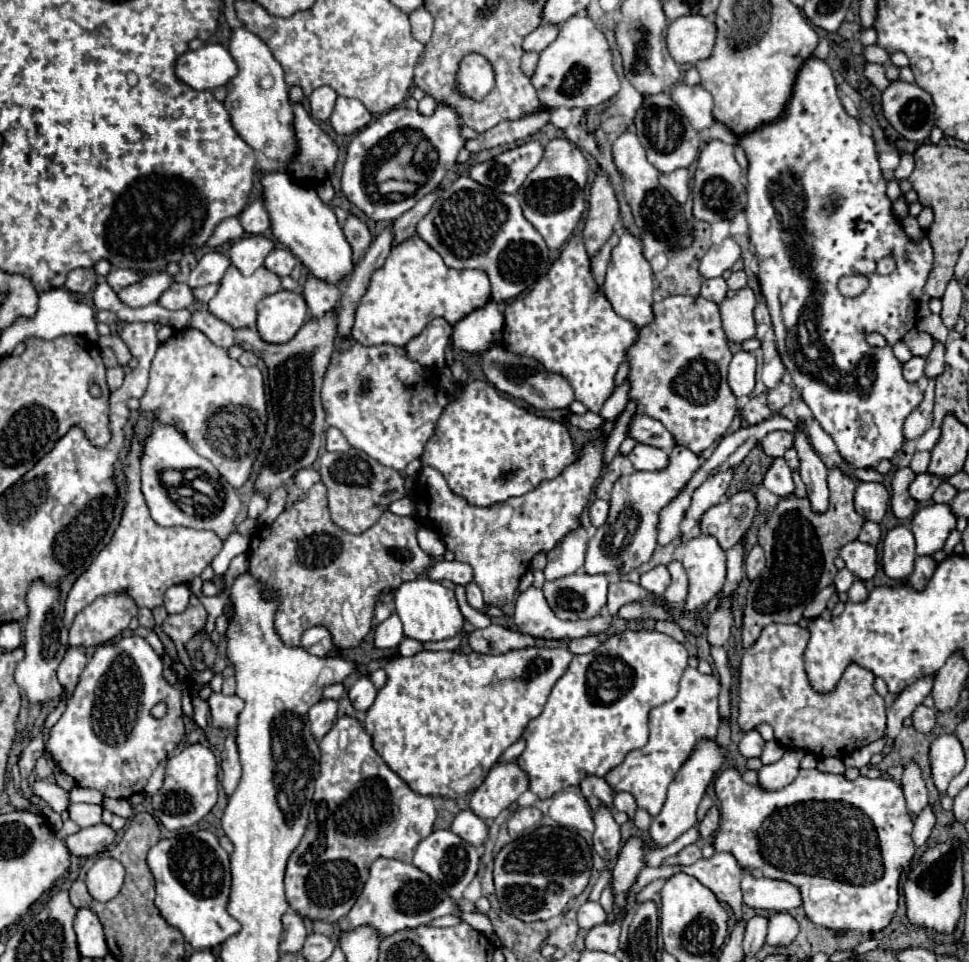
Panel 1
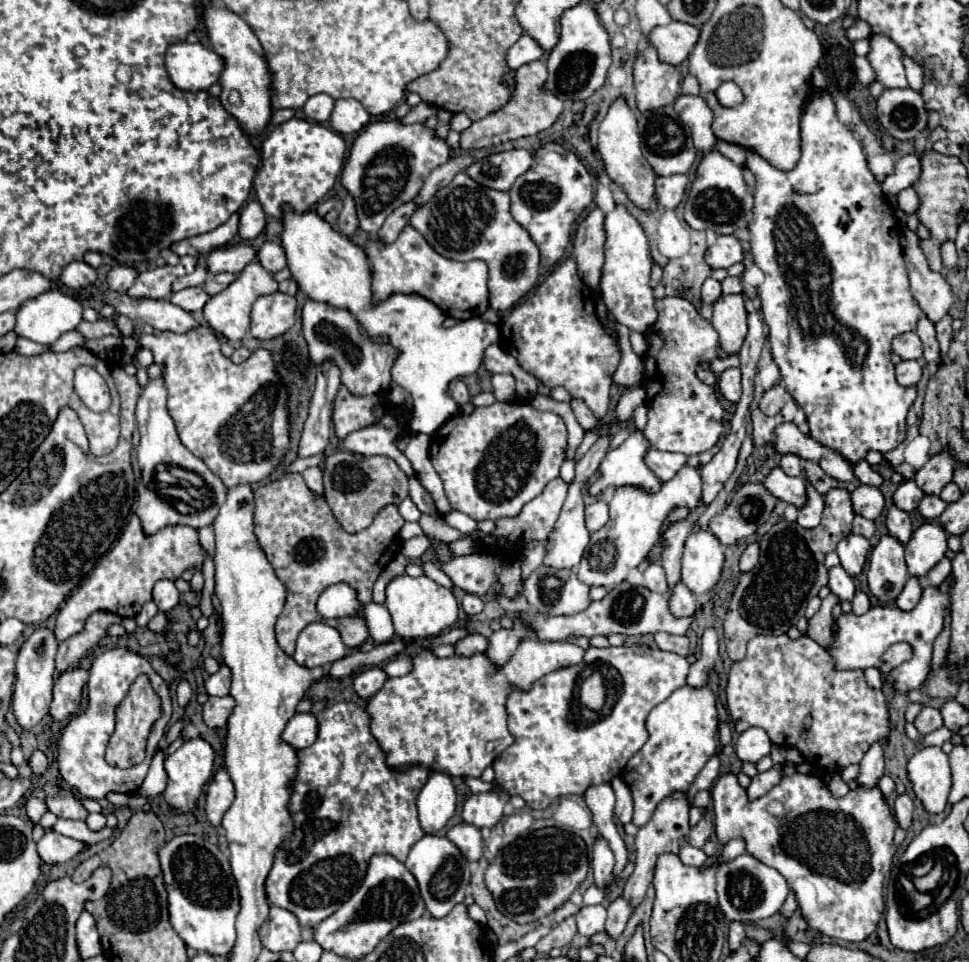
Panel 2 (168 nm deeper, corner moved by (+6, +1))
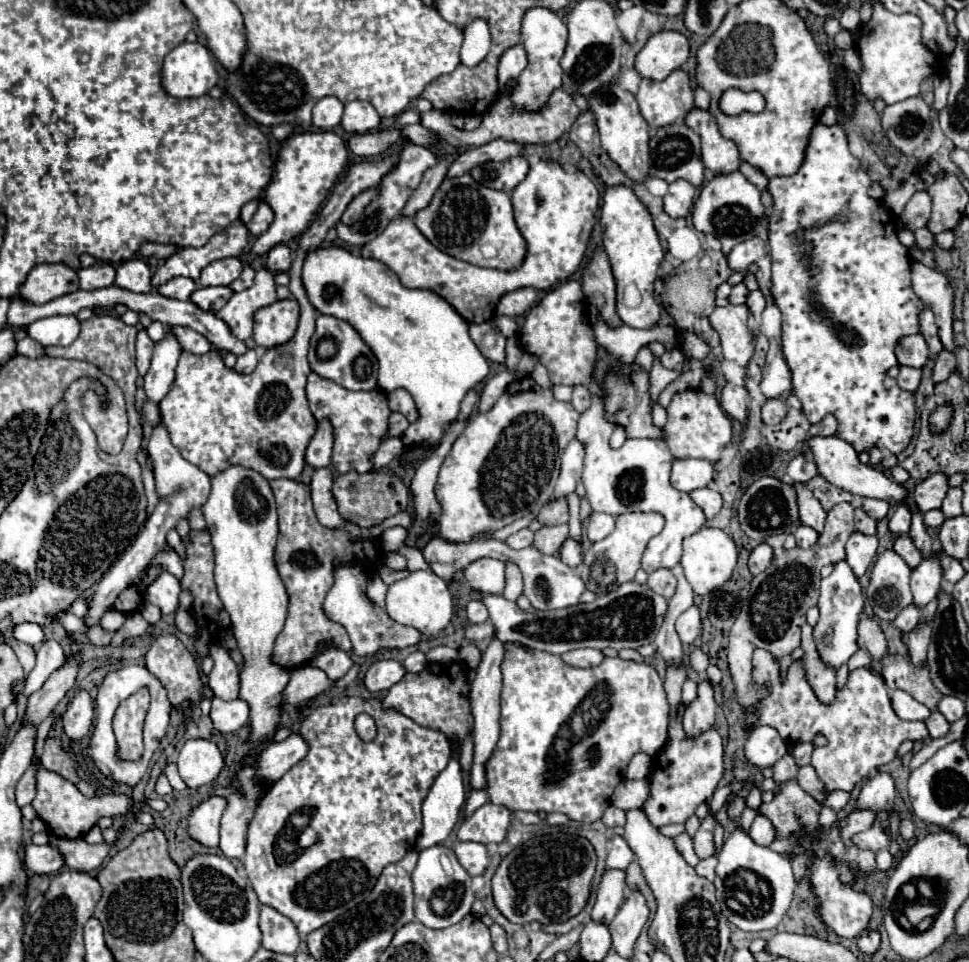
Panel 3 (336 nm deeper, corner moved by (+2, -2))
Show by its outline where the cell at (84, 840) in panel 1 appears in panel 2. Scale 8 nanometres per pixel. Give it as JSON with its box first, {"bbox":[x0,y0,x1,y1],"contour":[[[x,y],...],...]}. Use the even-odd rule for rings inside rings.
{"bbox":[37,831,83,865],"contour":[[[49,831],[43,835],[43,839],[37,843],[37,853],[47,865],[55,863],[67,863],[83,849],[83,841],[75,841],[69,837],[63,837],[55,831]]]}

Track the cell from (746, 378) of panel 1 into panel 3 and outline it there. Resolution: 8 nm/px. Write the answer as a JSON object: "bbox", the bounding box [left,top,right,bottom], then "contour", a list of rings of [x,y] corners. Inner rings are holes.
{"bbox":[721,382,749,422],"contour":[[[727,382],[725,388],[721,390],[721,408],[731,418],[737,418],[739,422],[745,422],[747,420],[747,404],[749,404],[747,388]]]}

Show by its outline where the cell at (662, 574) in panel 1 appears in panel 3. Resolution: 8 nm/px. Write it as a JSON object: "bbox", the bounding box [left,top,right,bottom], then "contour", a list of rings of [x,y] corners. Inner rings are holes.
{"bbox":[647,570,677,598],"contour":[[[655,570],[653,574],[649,574],[647,586],[665,598],[671,598],[677,582],[675,582],[675,576],[671,574],[671,570]]]}

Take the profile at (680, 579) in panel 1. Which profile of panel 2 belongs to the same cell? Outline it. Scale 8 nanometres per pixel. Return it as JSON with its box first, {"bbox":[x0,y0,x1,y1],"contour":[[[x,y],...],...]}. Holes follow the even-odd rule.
{"bbox":[669,583,697,617],"contour":[[[677,583],[669,597],[669,609],[675,617],[691,617],[697,609],[697,597],[683,583]]]}

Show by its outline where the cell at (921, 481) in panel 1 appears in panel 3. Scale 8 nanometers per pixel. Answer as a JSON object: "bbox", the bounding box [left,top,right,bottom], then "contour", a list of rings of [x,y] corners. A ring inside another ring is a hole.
{"bbox":[889,504,911,536],"contour":[[[901,504],[897,506],[897,510],[889,520],[889,530],[899,536],[899,534],[907,534],[909,526],[911,526],[911,508],[907,504]]]}

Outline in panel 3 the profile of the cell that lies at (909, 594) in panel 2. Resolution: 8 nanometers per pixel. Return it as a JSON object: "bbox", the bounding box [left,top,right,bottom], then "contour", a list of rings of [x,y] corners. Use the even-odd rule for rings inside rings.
{"bbox":[895,604,921,632],"contour":[[[909,604],[905,610],[899,612],[899,616],[895,618],[895,626],[901,630],[901,632],[909,632],[913,630],[917,624],[919,624],[919,618],[921,618],[921,608],[915,606],[915,604]]]}

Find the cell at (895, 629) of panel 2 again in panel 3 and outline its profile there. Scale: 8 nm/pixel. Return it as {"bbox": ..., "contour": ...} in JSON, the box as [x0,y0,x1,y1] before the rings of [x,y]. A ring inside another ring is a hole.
{"bbox":[903,622,933,666],"contour":[[[921,622],[915,630],[903,634],[913,666],[927,666],[927,646],[931,640],[931,624],[933,622]]]}

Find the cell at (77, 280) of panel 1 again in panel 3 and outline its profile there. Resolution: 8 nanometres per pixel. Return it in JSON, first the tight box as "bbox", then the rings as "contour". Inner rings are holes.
{"bbox":[77,262,115,290],"contour":[[[97,262],[95,266],[81,268],[77,272],[77,276],[79,276],[79,288],[81,290],[97,290],[97,288],[105,288],[105,286],[113,284],[115,268],[107,262]]]}

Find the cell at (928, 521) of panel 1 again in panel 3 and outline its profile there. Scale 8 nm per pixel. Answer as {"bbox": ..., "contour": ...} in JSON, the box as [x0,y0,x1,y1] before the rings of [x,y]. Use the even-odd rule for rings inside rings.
{"bbox":[911,550,945,606],"contour":[[[933,550],[933,554],[925,556],[917,568],[911,570],[911,592],[913,602],[917,606],[925,606],[933,600],[941,588],[945,554],[941,550]]]}

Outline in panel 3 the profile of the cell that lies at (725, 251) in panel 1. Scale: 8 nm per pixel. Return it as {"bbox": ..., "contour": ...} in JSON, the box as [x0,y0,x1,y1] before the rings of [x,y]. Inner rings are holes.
{"bbox":[727,238,767,272],"contour":[[[751,238],[747,242],[737,244],[729,256],[727,256],[727,264],[731,270],[735,272],[745,272],[753,262],[757,262],[761,256],[767,254],[767,242],[761,238]]]}

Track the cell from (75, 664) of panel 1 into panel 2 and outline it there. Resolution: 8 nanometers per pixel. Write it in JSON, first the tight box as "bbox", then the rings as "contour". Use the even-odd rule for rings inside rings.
{"bbox":[51,667,89,721],"contour":[[[73,667],[71,671],[59,675],[53,685],[53,703],[51,703],[51,717],[55,721],[67,721],[79,711],[81,705],[81,691],[87,683],[89,673]]]}

